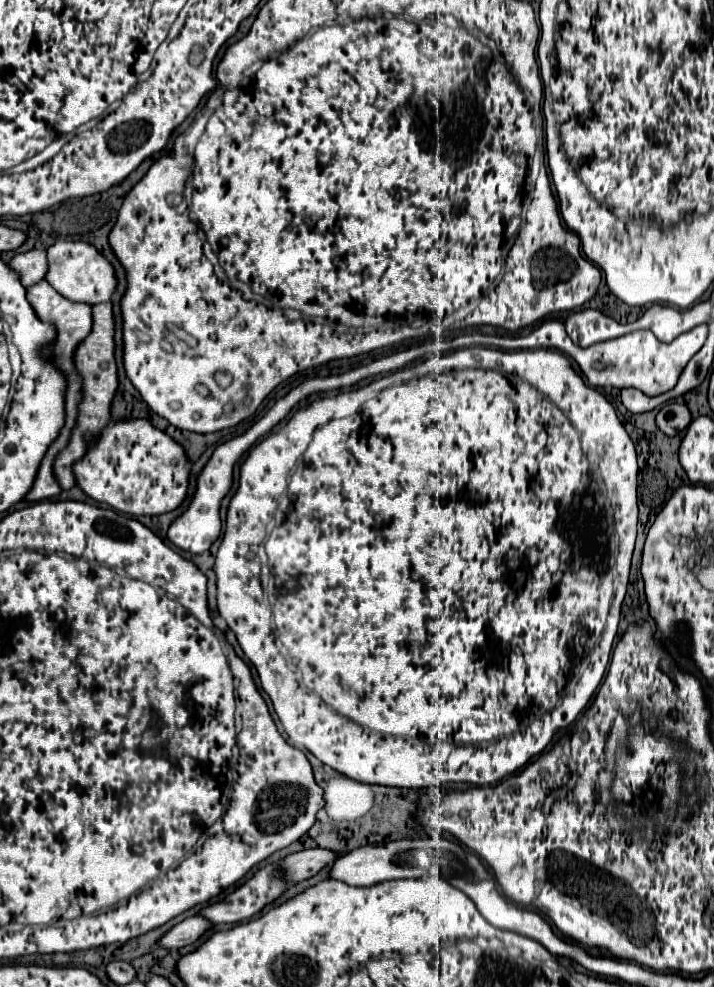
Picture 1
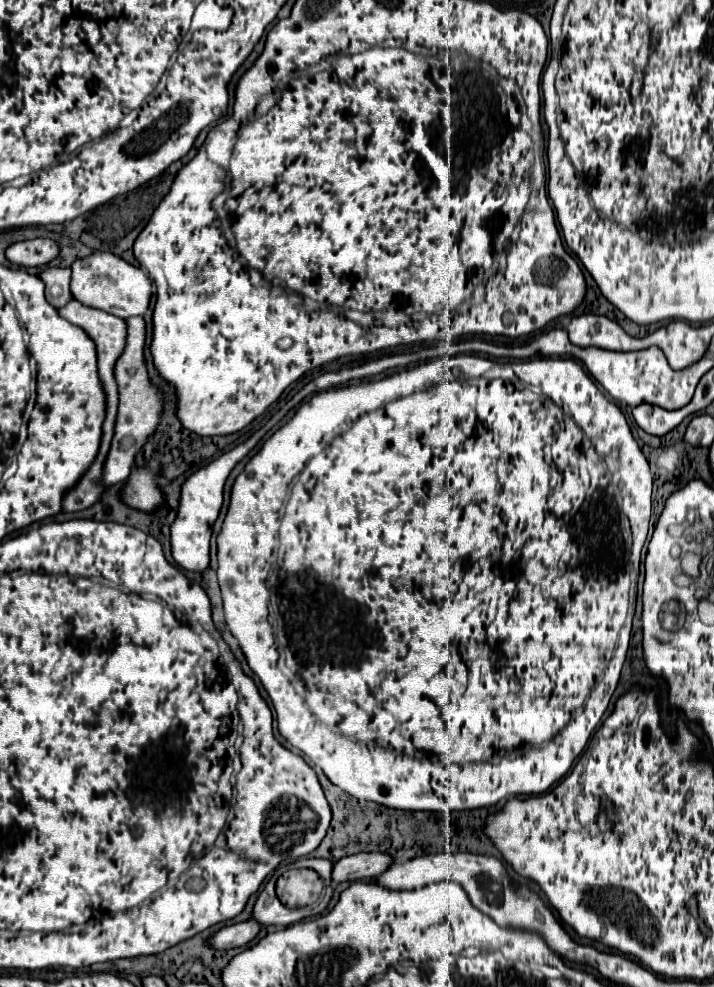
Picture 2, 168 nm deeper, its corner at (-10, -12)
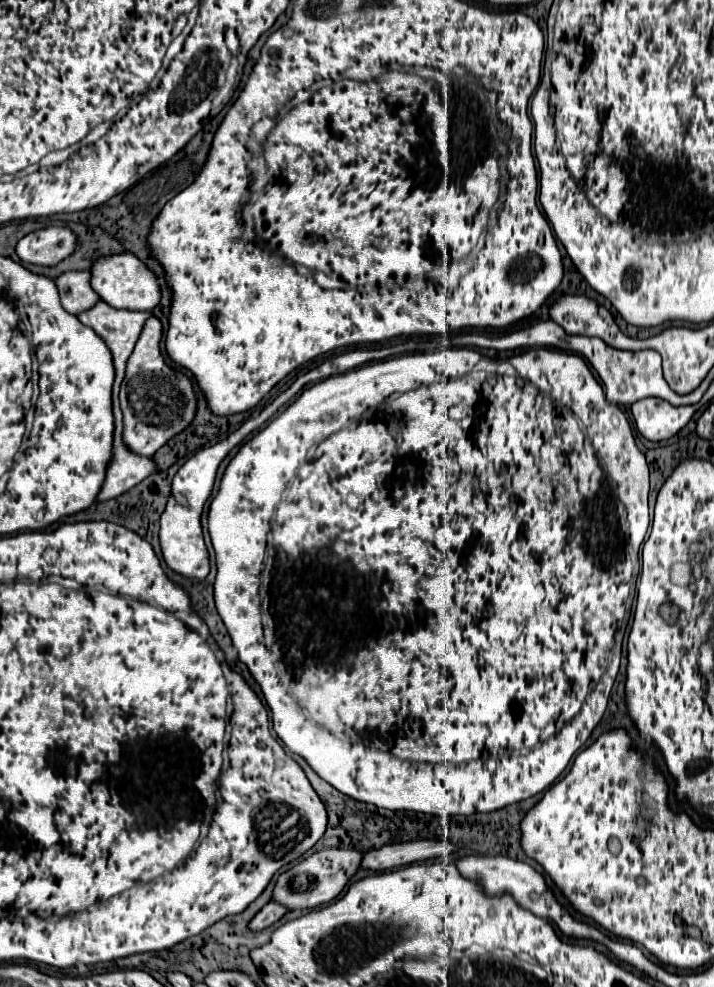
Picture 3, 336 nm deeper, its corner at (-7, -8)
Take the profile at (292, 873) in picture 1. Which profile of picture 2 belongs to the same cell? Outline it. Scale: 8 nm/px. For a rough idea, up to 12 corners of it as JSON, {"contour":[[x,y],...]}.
{"contour":[[386,854],[344,856],[332,882],[372,880],[392,862]]}

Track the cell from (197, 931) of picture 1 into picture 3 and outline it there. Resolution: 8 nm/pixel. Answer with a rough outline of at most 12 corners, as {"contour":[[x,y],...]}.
{"contour":[[271,900],[251,920],[251,930],[263,930],[289,910]]}

